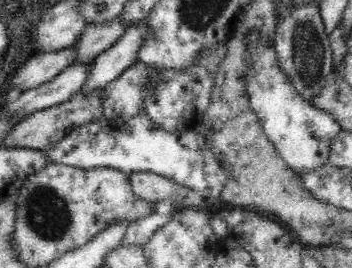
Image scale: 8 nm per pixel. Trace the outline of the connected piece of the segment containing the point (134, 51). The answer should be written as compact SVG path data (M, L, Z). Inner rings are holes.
M145 22L128 26L116 43L108 46L102 55L98 55L90 64L90 75L82 85L82 94L91 95L94 91L103 90L108 83L118 79L124 71L136 63L140 53L143 37L149 32Z

